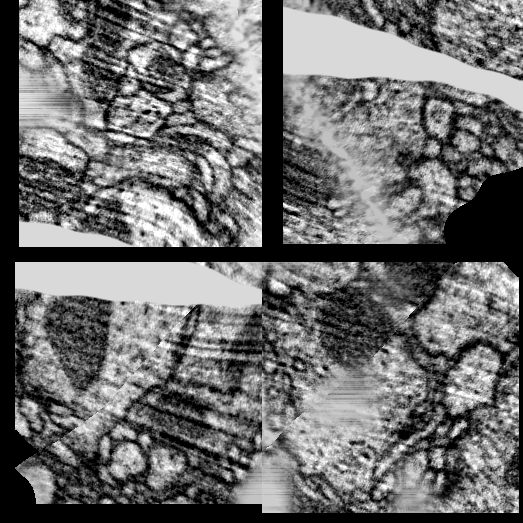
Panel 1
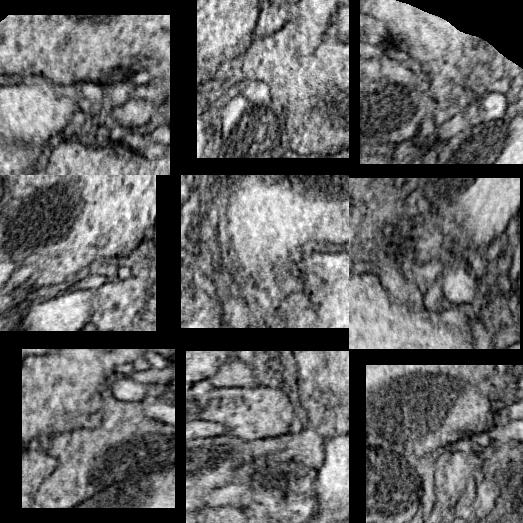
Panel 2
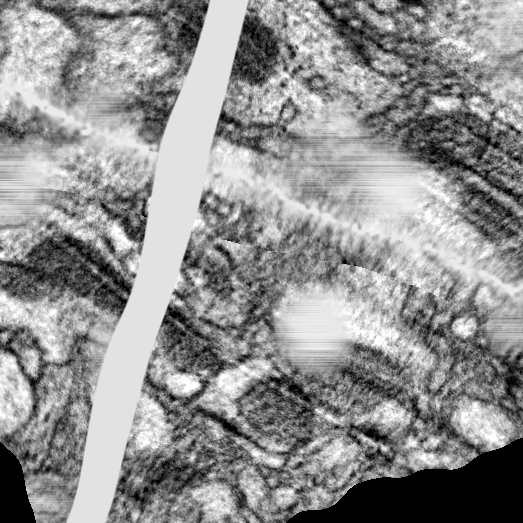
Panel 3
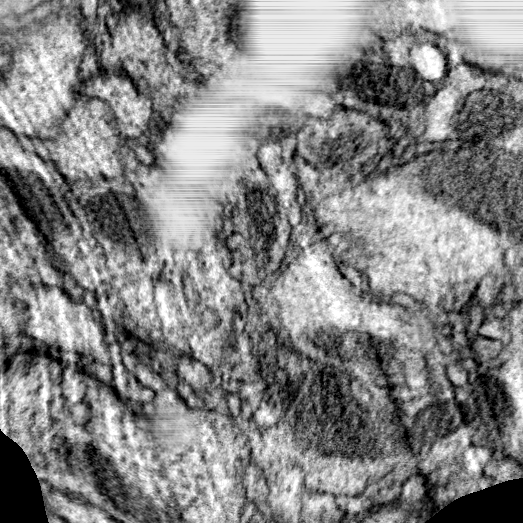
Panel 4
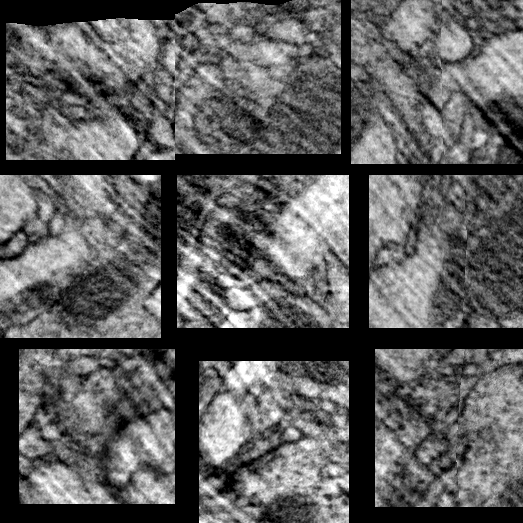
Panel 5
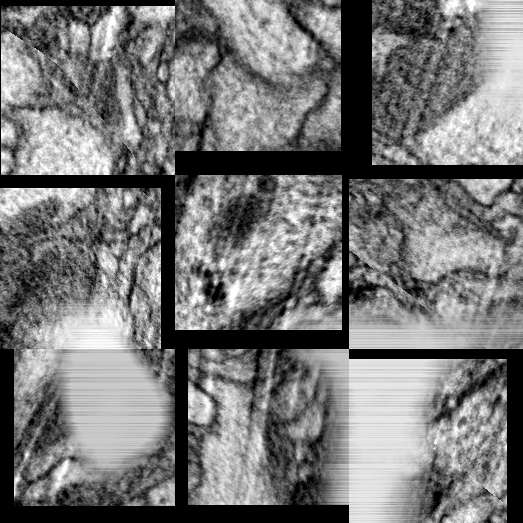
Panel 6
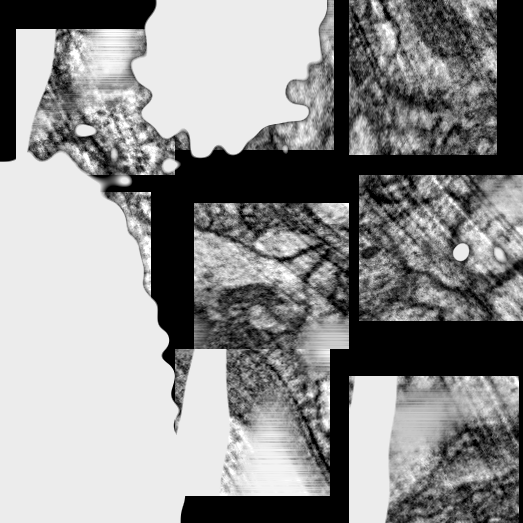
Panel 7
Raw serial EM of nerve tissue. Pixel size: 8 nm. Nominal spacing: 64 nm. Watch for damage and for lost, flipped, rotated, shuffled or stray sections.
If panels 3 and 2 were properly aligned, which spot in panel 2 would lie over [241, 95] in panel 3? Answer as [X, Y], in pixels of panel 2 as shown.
[48, 260]

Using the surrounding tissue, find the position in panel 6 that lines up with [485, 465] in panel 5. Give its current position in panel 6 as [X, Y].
[451, 442]

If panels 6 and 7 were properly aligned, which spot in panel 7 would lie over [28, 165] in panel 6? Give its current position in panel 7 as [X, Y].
[143, 231]

